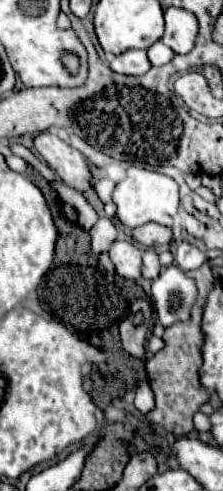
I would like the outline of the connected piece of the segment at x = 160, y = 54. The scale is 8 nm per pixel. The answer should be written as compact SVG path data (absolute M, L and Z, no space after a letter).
M156 41L156 43L148 49L148 57L150 57L150 61L152 61L154 65L166 65L168 61L174 59L174 51L172 51L168 45L164 45L162 41Z

